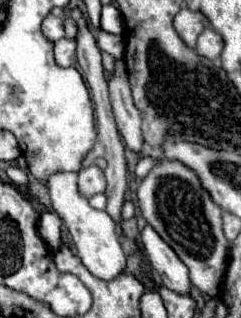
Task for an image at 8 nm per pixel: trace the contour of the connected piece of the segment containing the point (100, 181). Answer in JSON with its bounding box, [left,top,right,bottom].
[79,164,107,198]

